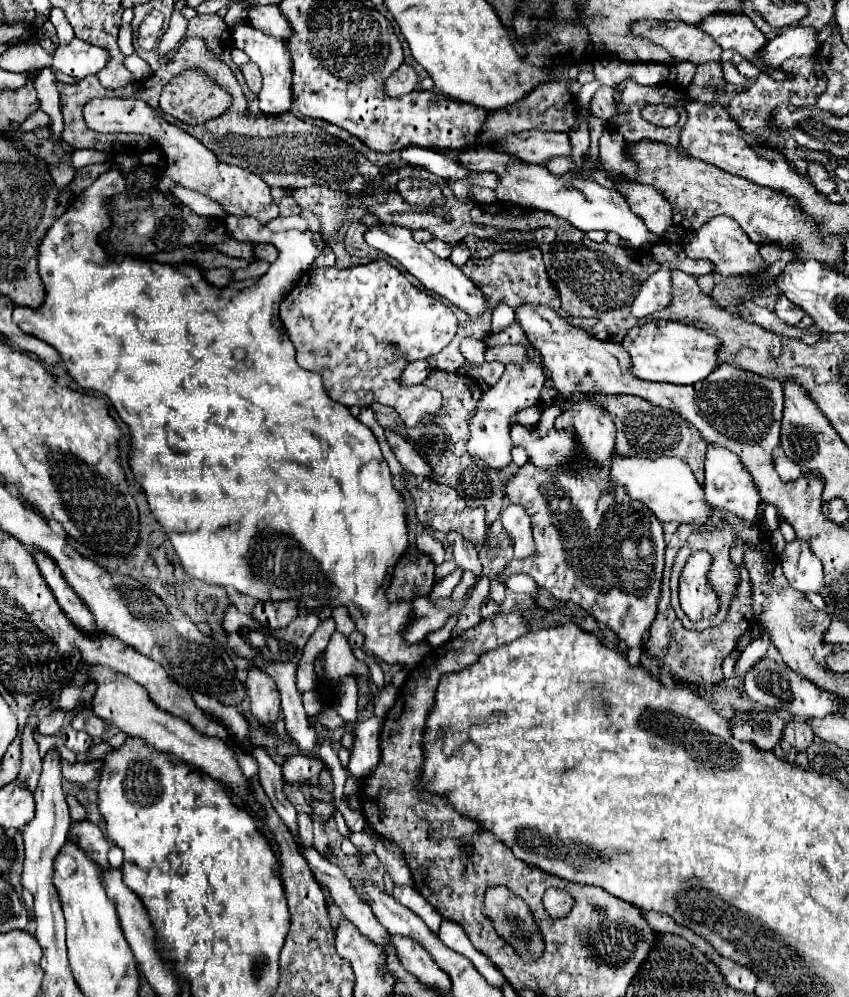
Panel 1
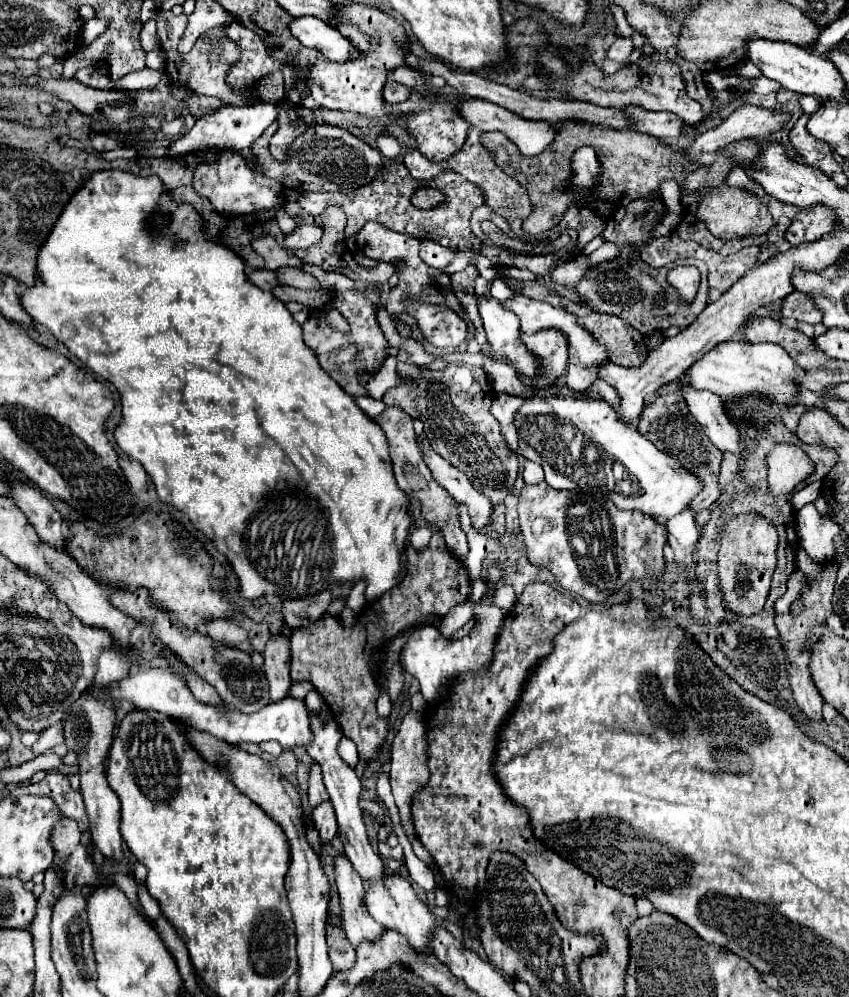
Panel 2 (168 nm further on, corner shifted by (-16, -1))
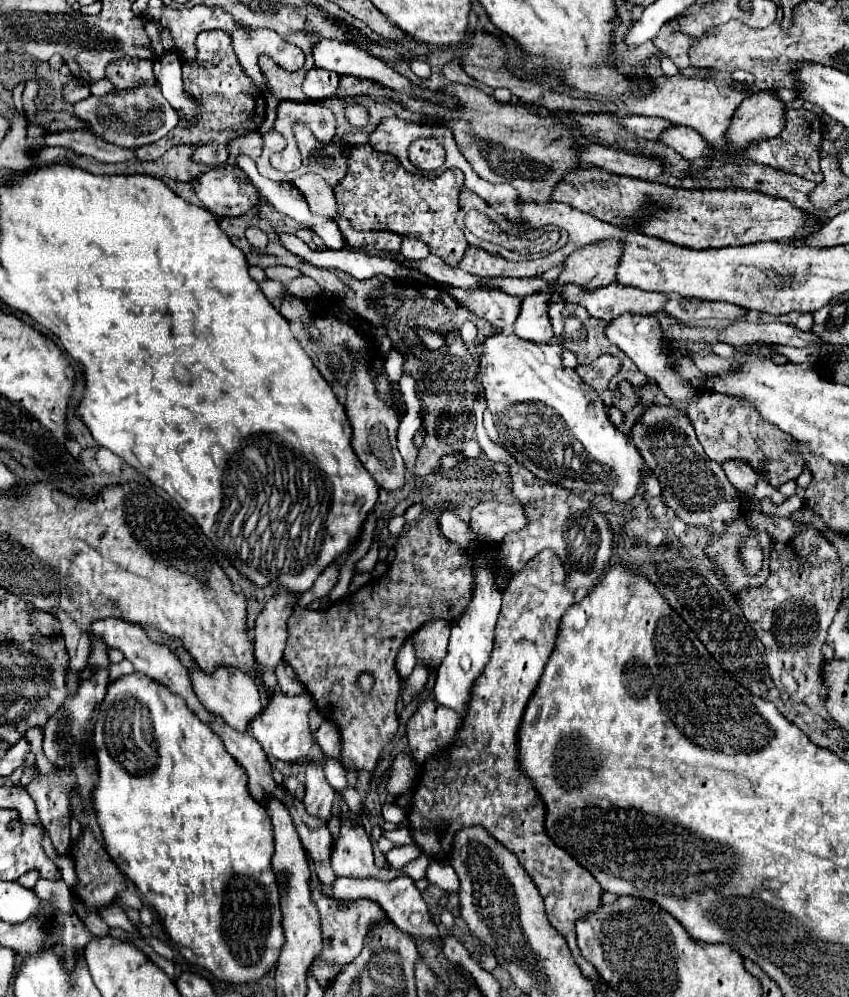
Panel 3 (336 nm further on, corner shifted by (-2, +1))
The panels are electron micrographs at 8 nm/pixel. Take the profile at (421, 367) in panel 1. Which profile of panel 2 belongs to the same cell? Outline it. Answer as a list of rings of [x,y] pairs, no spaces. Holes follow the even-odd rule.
[[[388,357],[382,365],[382,369],[374,375],[374,377],[364,377],[362,383],[366,385],[366,389],[370,391],[370,397],[374,397],[376,401],[382,400],[382,395],[396,385],[402,385],[402,377],[396,373],[394,369],[394,357]]]

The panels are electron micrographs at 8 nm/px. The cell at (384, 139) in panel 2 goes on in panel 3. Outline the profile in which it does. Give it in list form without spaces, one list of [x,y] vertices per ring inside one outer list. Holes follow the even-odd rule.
[[[362,105],[346,107],[346,117],[348,117],[350,125],[354,125],[354,127],[364,127],[366,121],[368,121],[368,113],[366,113],[366,109]]]

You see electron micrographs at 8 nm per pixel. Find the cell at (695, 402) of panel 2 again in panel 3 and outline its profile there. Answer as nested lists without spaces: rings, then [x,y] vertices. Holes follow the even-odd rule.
[[[622,313],[620,317],[612,319],[608,325],[606,325],[606,337],[618,345],[634,363],[636,367],[648,375],[648,377],[654,377],[656,385],[660,387],[660,391],[668,397],[668,399],[674,399],[674,401],[688,401],[692,399],[694,395],[698,395],[698,391],[694,387],[690,387],[690,383],[682,381],[680,375],[672,369],[670,361],[666,359],[666,353],[662,351],[662,331],[660,331],[660,325],[658,321],[652,317],[652,315],[634,315],[634,313]]]

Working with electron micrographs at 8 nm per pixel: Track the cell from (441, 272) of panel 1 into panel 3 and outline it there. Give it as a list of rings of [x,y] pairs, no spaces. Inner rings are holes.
[[[496,333],[482,345],[480,381],[488,409],[492,411],[494,423],[498,427],[500,441],[504,443],[508,453],[538,479],[544,479],[568,491],[606,493],[622,503],[630,501],[636,495],[644,469],[642,457],[638,455],[630,439],[610,423],[606,407],[602,405],[598,393],[590,385],[582,383],[574,369],[562,365],[560,345],[534,343]]]

